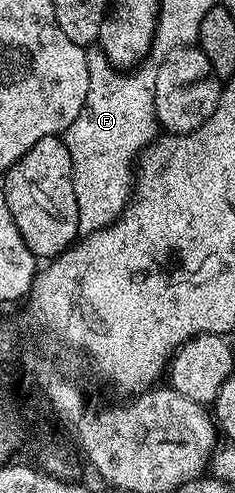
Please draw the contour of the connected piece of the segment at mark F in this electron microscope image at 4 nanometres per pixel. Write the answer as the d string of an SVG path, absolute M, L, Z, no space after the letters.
M93 46L85 53L89 67L87 98L79 118L71 122L69 129L63 133L67 150L71 154L73 167L73 185L75 202L79 206L78 233L98 232L101 228L116 223L125 207L128 206L135 187L135 165L139 157L159 136L159 125L155 114L155 102L151 80L146 76L128 76L128 71L114 67L105 57L100 47Z

